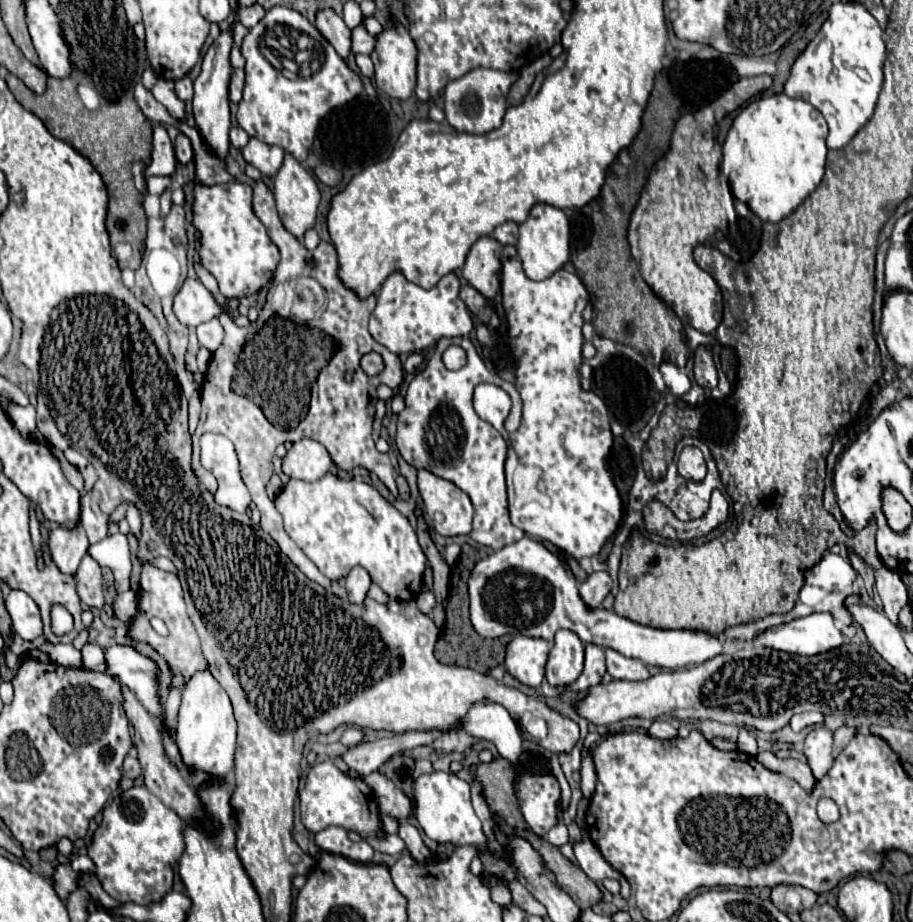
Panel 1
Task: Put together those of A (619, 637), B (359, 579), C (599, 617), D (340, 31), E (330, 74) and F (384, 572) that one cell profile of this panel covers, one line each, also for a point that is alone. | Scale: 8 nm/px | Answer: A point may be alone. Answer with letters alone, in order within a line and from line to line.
A C
B
D
E
F

